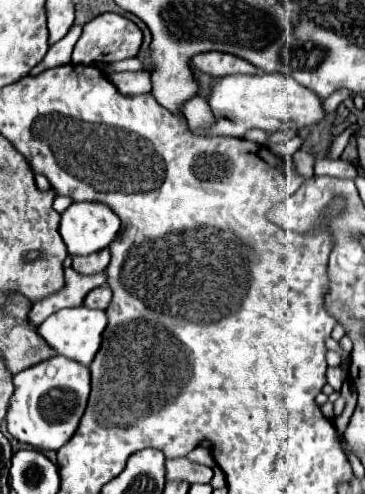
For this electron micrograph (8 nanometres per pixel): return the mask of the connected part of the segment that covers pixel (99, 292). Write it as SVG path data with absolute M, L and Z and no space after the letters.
M104 284L104 286L94 288L90 294L86 294L86 298L84 298L84 306L106 310L108 304L110 304L110 300L112 300L112 290L110 290L108 284Z

